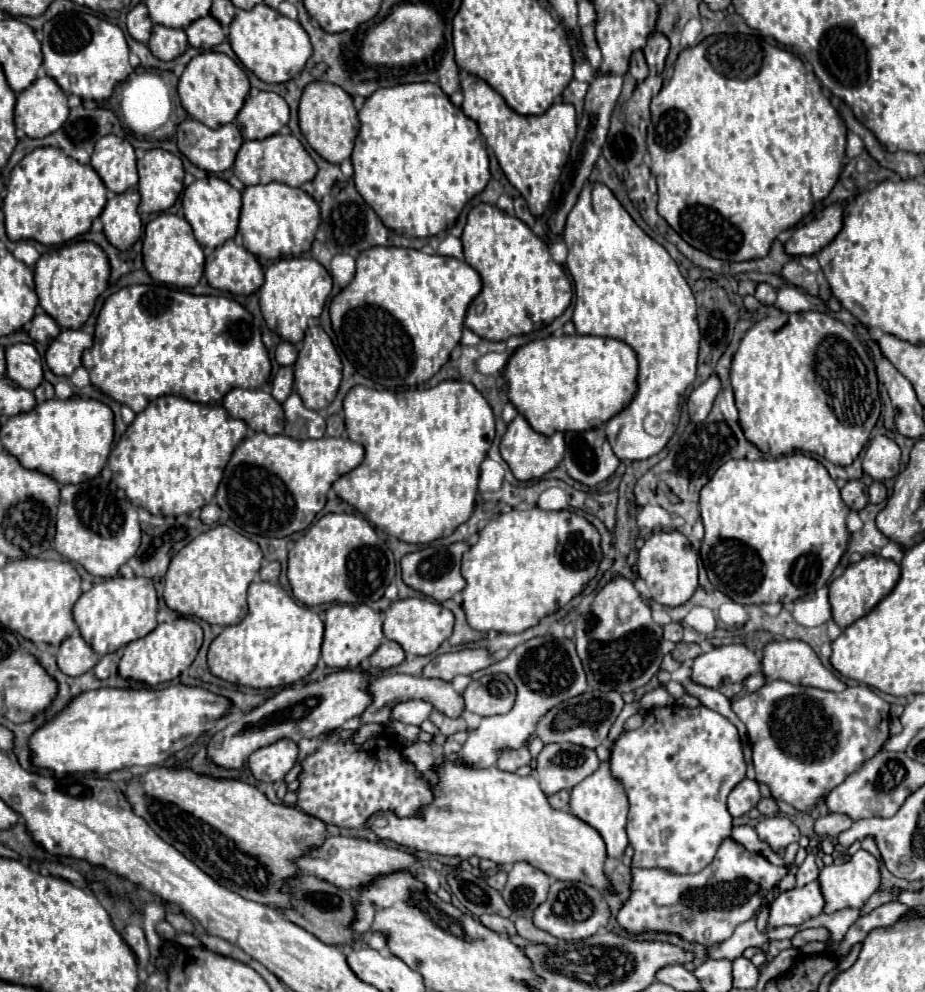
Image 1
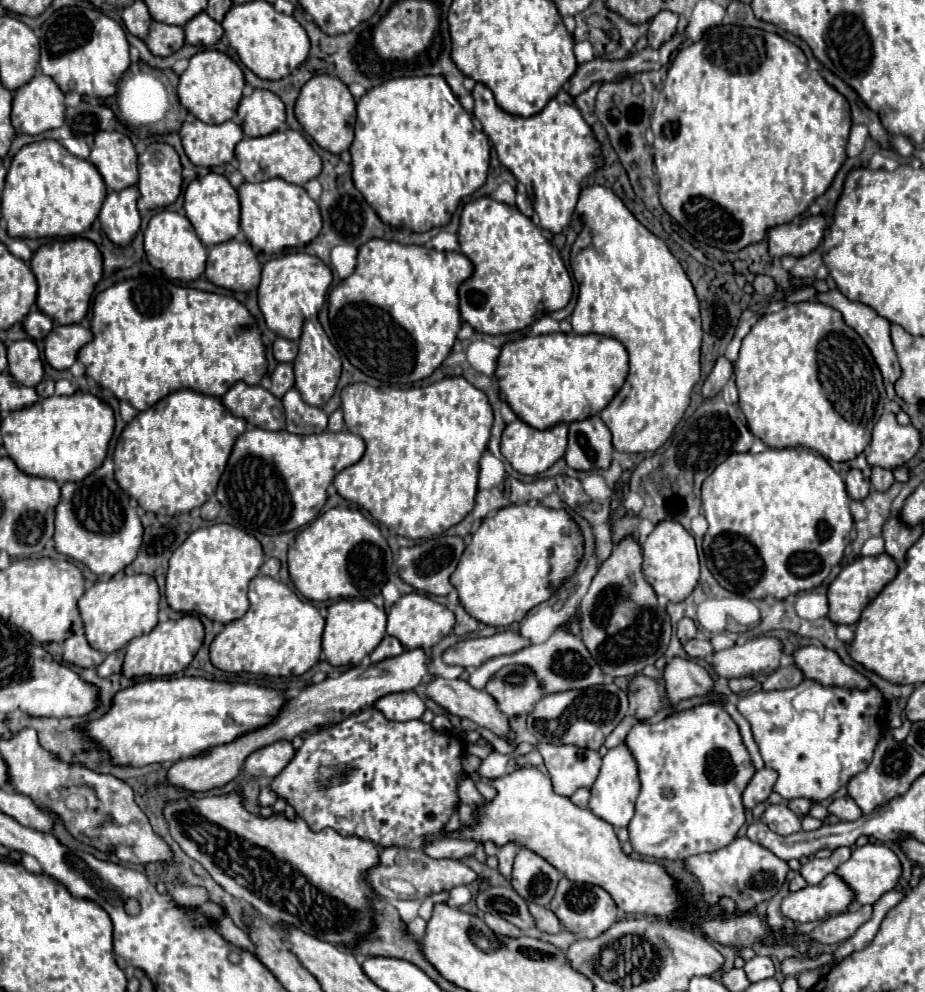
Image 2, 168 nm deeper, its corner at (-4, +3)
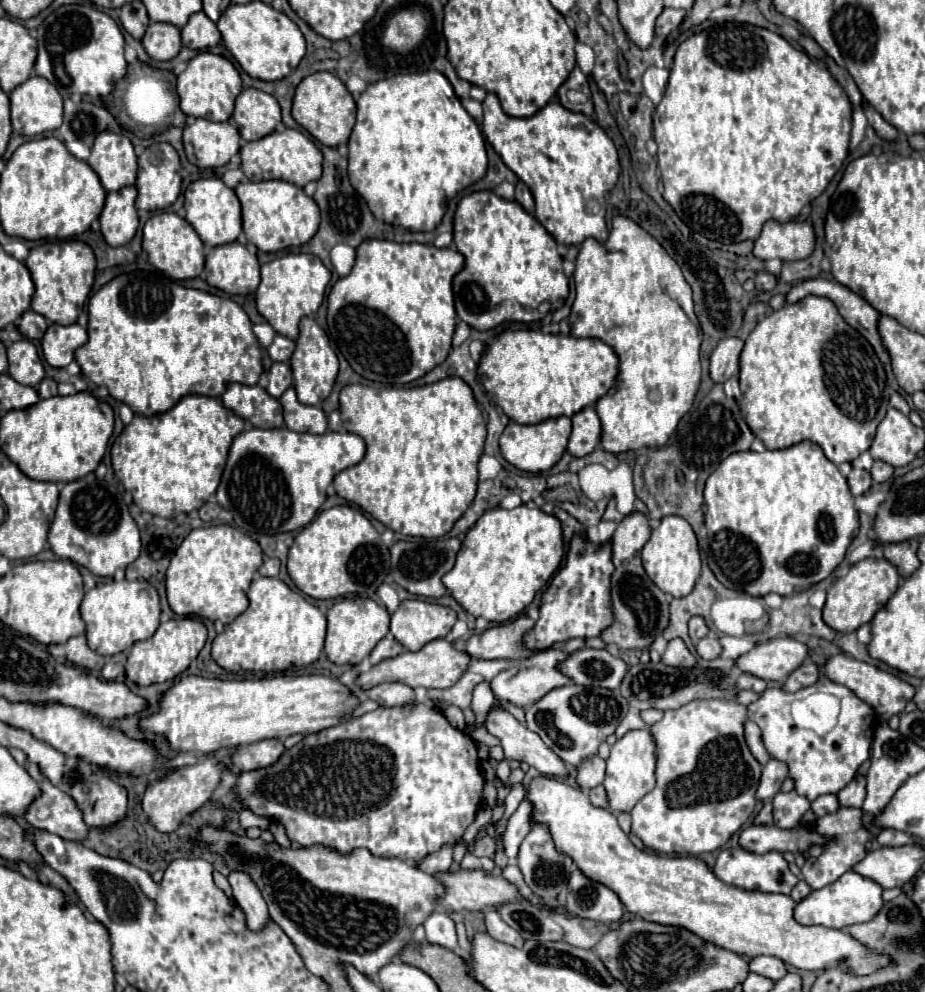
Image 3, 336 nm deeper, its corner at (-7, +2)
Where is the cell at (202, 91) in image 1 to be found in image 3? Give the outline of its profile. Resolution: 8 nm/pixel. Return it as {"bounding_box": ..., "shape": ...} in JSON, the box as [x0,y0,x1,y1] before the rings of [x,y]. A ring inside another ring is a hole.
{"bounding_box":[177,51,243,121],"shape":[[[209,51],[193,57],[187,69],[177,77],[177,95],[179,95],[181,111],[185,115],[193,115],[209,121],[229,121],[235,109],[235,99],[241,93],[241,89],[243,89],[243,81],[235,65],[229,59],[221,55],[213,55]]]}

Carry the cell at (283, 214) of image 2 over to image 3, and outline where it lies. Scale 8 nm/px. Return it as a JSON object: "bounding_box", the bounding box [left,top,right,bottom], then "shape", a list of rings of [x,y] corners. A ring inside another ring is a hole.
{"bounding_box":[235,181,319,253],"shape":[[[245,181],[235,187],[235,195],[241,201],[243,231],[247,241],[259,251],[277,253],[287,247],[299,247],[307,243],[319,229],[319,207],[297,185],[287,181]]]}

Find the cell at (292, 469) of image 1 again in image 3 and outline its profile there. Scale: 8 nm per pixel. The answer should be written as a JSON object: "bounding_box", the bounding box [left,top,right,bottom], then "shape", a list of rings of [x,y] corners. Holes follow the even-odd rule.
{"bounding_box":[217,427,365,533],"shape":[[[287,427],[249,429],[235,437],[217,489],[217,501],[247,533],[285,533],[311,523],[325,503],[333,477],[357,465],[365,455],[365,441],[355,433],[327,431],[323,435],[295,433]]]}

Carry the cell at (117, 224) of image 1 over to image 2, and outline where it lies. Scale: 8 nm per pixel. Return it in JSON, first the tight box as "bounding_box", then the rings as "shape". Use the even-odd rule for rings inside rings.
{"bounding_box":[98,186,140,246],"shape":[[[130,186],[120,192],[110,192],[104,200],[98,218],[102,230],[116,246],[128,246],[140,230],[140,214],[136,208],[138,198],[138,188]]]}

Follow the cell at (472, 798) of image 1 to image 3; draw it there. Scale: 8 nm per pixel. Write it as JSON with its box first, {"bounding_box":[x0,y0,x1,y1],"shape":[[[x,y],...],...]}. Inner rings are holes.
{"bounding_box":[527,777,889,975],"shape":[[[533,777],[527,789],[527,801],[531,801],[533,811],[531,811],[531,821],[547,825],[555,849],[559,853],[571,857],[575,865],[579,867],[581,873],[587,873],[593,881],[599,881],[607,885],[611,891],[619,893],[619,899],[623,901],[623,907],[633,913],[641,915],[645,921],[653,921],[659,925],[675,925],[675,927],[685,927],[687,931],[695,933],[697,937],[703,937],[703,941],[719,945],[719,949],[727,949],[739,955],[773,955],[779,957],[781,961],[793,965],[795,969],[809,969],[809,971],[821,971],[827,969],[829,965],[839,965],[855,975],[867,975],[879,967],[885,967],[889,963],[889,957],[883,957],[877,951],[867,949],[859,941],[855,941],[849,933],[839,931],[839,929],[829,929],[823,925],[801,925],[793,919],[793,909],[795,901],[789,895],[781,893],[759,893],[759,891],[743,891],[739,887],[727,885],[721,879],[713,875],[713,871],[707,869],[707,865],[701,859],[695,857],[661,857],[655,853],[639,851],[633,847],[629,837],[621,831],[617,825],[615,815],[609,809],[593,807],[589,803],[587,793],[581,789],[571,787],[569,783],[563,783],[553,777]]]}

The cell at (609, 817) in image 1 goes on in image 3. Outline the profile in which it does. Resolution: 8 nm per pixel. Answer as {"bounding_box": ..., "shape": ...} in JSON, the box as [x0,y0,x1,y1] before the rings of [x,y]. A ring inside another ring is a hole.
{"bounding_box":[603,729,655,813],"shape":[[[649,729],[629,731],[625,737],[621,737],[611,747],[611,755],[607,759],[607,775],[603,781],[609,799],[609,809],[613,813],[623,813],[623,811],[629,813],[633,805],[655,787],[653,771],[655,771],[655,743]]]}

